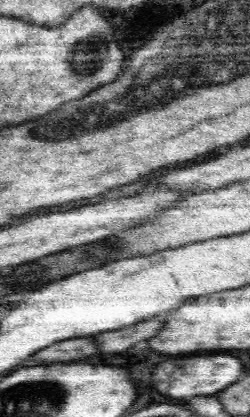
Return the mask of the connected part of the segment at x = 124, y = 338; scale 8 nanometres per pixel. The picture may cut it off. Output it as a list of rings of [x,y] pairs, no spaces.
[[[164,314],[154,316],[140,324],[128,325],[115,331],[106,331],[94,337],[96,337],[96,342],[102,342],[102,344],[98,344],[100,352],[124,352],[134,346],[136,342],[152,338],[164,324],[162,320],[164,320]]]

